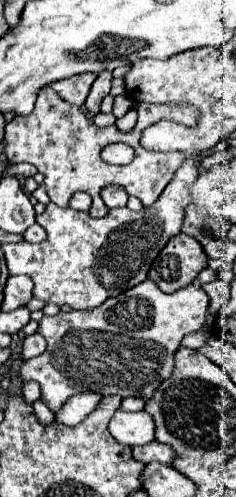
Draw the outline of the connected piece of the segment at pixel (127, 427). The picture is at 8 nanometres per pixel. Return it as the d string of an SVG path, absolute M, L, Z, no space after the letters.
M117 410L113 420L109 422L109 432L123 446L129 448L145 446L155 440L155 422L145 410L141 412Z

